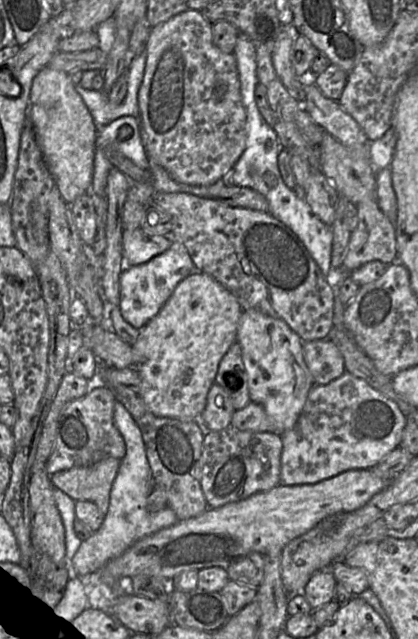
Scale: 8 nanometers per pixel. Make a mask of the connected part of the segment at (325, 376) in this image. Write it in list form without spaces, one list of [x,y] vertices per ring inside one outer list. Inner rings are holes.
[[[329,338],[304,342],[303,355],[315,384],[329,384],[346,372],[344,358]]]

